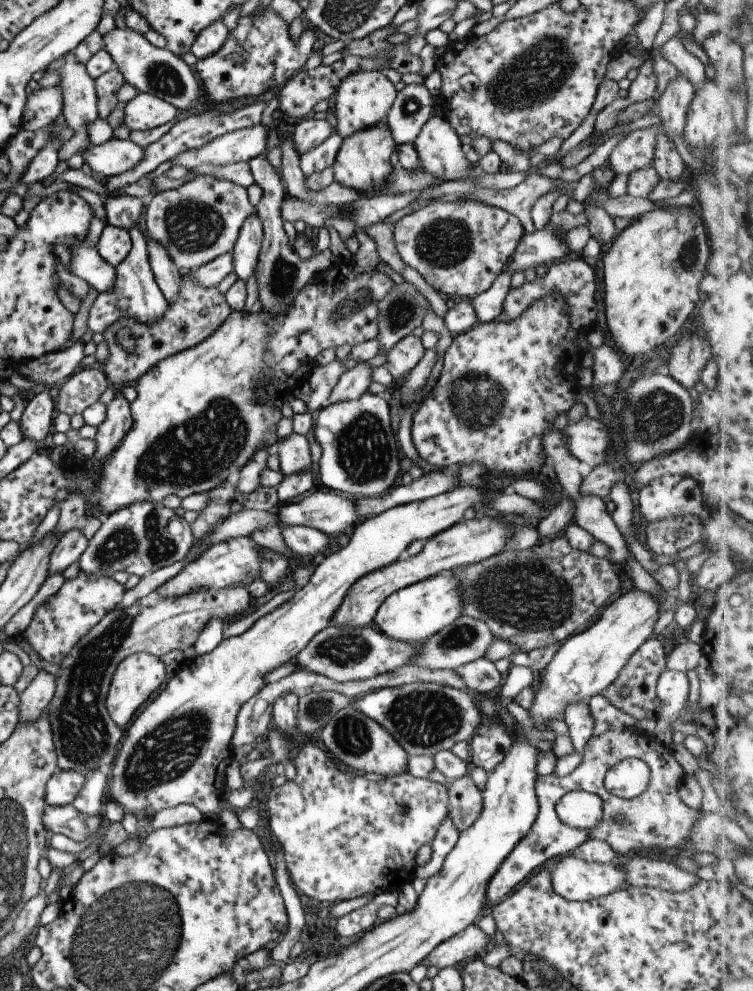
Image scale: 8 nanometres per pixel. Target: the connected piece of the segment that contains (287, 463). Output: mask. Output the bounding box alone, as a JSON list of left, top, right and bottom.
[274,433,313,477]

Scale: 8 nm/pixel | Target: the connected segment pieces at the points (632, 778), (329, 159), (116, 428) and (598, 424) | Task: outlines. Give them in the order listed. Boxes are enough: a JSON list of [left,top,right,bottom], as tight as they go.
[[604,758,651,800],[299,133,342,177],[90,391,132,471],[566,413,609,468]]

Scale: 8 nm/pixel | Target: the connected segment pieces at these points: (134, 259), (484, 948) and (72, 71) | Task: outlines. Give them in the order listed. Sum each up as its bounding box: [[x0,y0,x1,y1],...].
[[88,224,169,334],[420,924,493,971],[46,54,99,162]]

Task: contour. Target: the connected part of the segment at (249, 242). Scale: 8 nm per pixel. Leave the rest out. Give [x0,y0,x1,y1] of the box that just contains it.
[231,214,262,283]

